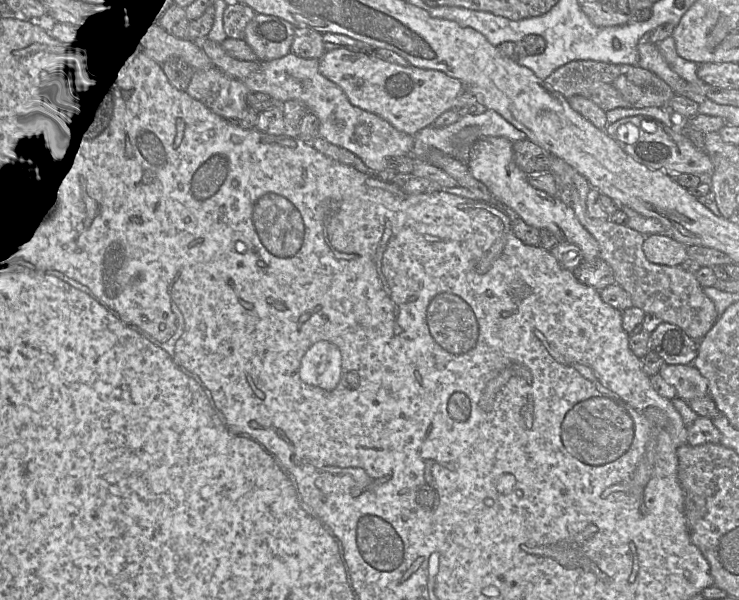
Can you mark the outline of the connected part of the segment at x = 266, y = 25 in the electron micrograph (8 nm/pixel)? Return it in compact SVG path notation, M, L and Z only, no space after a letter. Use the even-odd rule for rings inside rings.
M264 14L256 16L245 28L244 41L259 61L281 58L291 52L295 27L286 20Z

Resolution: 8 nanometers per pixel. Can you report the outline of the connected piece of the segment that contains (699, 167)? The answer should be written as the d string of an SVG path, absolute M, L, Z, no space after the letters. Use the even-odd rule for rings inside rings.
M632 116L608 124L605 132L634 160L652 170L662 170L675 177L680 173L712 173L713 165L705 150L697 149L684 135L649 116Z

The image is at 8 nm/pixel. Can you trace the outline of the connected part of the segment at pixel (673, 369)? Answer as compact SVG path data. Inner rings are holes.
M664 364L658 372L686 401L709 397L708 380L692 364Z

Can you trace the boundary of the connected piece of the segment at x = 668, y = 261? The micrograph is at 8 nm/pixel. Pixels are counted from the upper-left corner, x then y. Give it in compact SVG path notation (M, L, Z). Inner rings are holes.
M664 234L647 235L642 248L646 258L655 264L679 266L688 258L688 247Z

